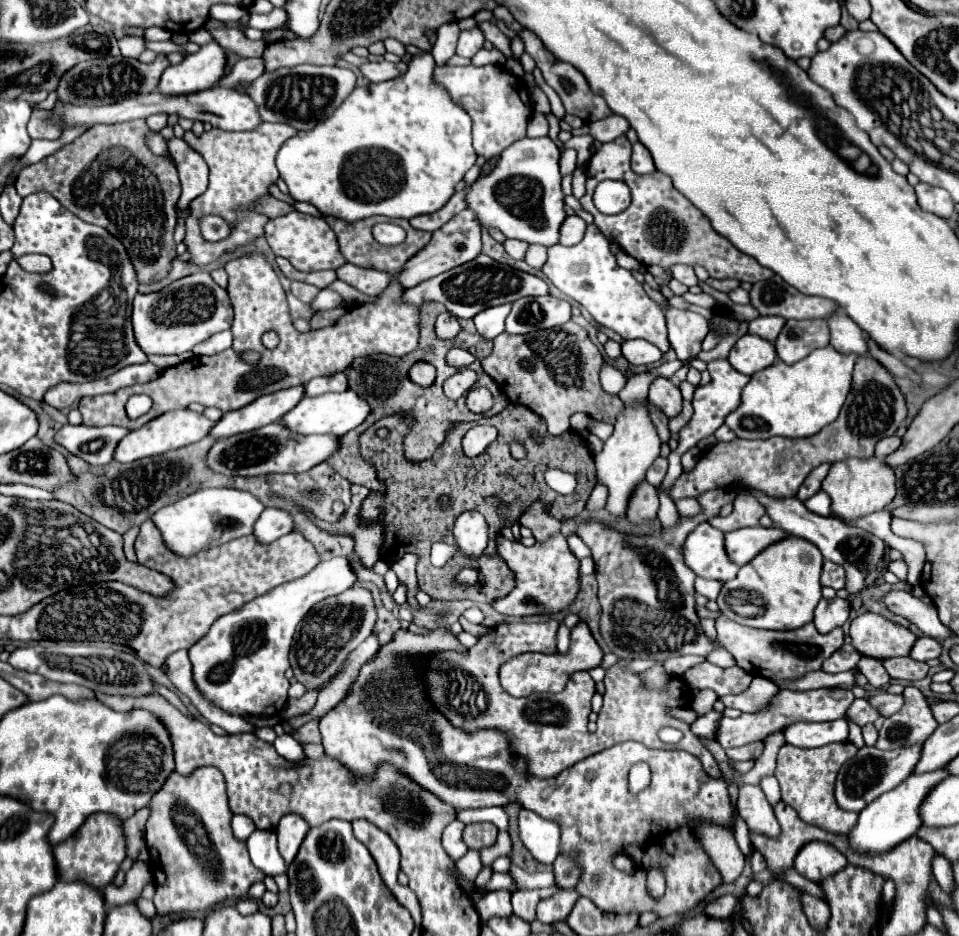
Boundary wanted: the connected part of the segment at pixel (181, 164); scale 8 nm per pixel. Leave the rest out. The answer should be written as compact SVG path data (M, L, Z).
M170 138L170 140L166 140L166 144L168 144L168 152L176 160L180 182L182 182L182 196L178 200L178 206L180 206L178 216L180 216L182 210L188 208L188 204L194 198L198 198L200 194L206 192L206 188L208 188L208 166L204 164L204 158L198 152L192 152L192 148L188 148L184 144L184 140Z

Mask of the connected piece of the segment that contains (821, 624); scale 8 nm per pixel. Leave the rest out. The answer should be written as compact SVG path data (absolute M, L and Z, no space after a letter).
M834 598L834 600L820 600L814 612L814 626L820 634L828 634L834 628L840 628L850 616L848 600Z

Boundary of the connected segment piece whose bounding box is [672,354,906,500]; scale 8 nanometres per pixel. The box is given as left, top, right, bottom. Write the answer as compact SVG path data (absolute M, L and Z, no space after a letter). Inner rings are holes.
M870 354L860 356L854 366L852 390L840 410L836 422L822 428L818 434L808 438L768 438L768 440L742 440L718 442L708 450L694 470L684 472L672 486L672 500L692 496L708 488L724 488L736 480L742 480L746 486L756 488L768 496L796 496L804 478L816 466L824 462L838 462L850 456L870 458L874 456L874 446L886 432L896 432L900 422L906 418L906 400L888 370L874 360Z

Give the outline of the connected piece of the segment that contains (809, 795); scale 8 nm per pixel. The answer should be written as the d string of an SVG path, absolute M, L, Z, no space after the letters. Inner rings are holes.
M838 742L838 744L828 744L822 748L810 748L810 750L784 744L780 748L780 766L774 772L774 776L780 782L782 802L792 806L798 812L798 816L812 826L820 826L822 830L832 834L848 834L854 828L858 814L842 812L842 808L838 808L834 798L834 784L836 784L840 766L852 756L856 756L856 752L858 752L856 746L850 742L846 744Z

